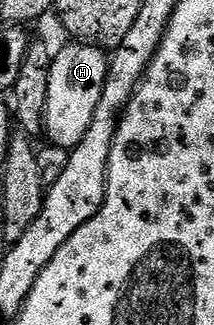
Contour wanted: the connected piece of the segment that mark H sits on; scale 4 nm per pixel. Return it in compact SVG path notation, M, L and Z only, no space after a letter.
M71 44L56 53L49 72L49 104L46 108L45 138L50 145L71 151L81 144L89 124L93 124L93 112L97 112L97 100L105 88L109 58L98 46Z

